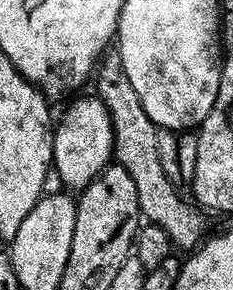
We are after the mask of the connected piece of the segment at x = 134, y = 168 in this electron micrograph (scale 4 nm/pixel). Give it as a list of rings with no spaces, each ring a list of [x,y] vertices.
[[[109,52],[104,55],[94,74],[95,82],[95,97],[104,102],[114,128],[115,161],[126,168],[126,172],[130,172],[130,177],[138,187],[141,215],[149,223],[166,230],[173,247],[195,249],[207,237],[207,213],[187,197],[184,199],[182,195],[176,194],[176,186],[172,183],[175,181],[166,172],[166,168],[162,168],[162,160],[158,156],[158,127],[152,123],[150,116],[146,116],[146,108],[142,108],[142,100],[138,100],[138,92],[134,92],[134,84],[130,84],[126,76],[119,53]]]

